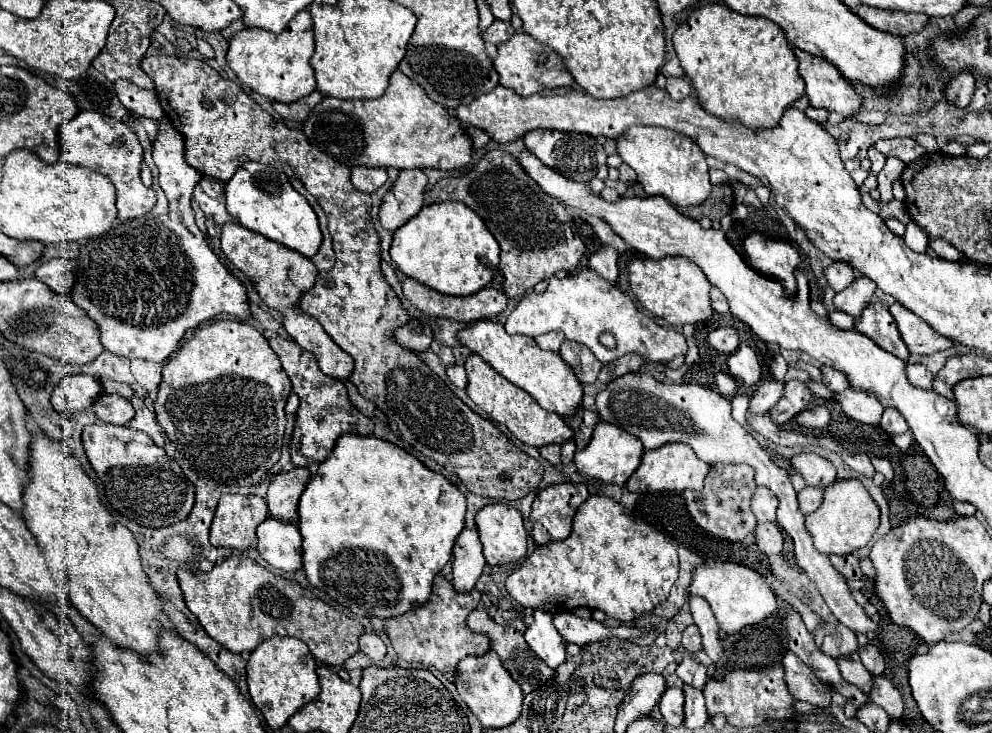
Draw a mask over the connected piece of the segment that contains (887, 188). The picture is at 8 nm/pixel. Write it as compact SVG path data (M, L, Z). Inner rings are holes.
M888 157L886 165L882 167L882 171L878 173L878 191L880 191L880 203L890 203L892 197L892 183L896 179L900 179L902 169L906 165L898 159L898 157Z

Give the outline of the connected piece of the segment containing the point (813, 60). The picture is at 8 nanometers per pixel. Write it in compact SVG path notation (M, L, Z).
M794 49L794 55L798 57L800 75L806 83L806 95L812 107L836 111L842 117L852 115L860 107L860 95L834 65L800 49Z

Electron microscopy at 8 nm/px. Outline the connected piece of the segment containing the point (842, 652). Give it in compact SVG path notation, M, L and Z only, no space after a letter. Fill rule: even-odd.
M836 625L830 633L826 633L820 651L826 653L828 657L846 657L850 653L854 653L858 649L858 641L852 629L844 627L844 625Z

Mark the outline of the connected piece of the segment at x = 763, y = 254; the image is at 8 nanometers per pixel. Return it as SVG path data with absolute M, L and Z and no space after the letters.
M752 233L743 242L744 251L748 255L748 261L752 269L756 269L762 275L770 275L782 281L788 295L794 295L796 281L794 281L794 269L800 263L800 253L794 245L784 241L772 241L764 235Z

